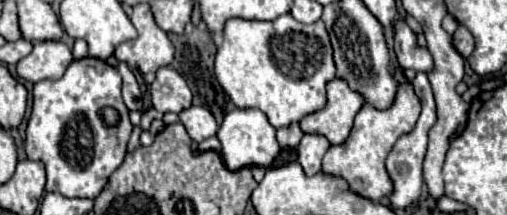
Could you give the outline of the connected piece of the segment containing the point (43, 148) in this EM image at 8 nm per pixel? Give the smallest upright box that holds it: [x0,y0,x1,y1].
[26,58,134,198]

